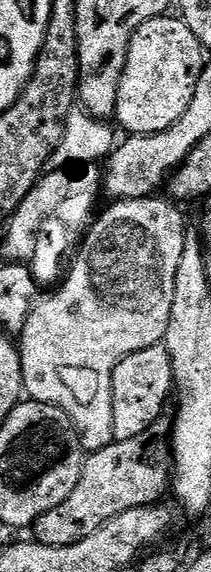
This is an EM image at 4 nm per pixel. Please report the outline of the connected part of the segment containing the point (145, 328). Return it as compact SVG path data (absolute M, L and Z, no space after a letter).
M148 198L146 200L117 200L108 203L108 208L103 213L94 217L93 223L86 229L87 237L67 272L67 281L60 283L52 296L47 296L38 301L28 314L24 328L17 340L21 370L23 371L23 386L26 395L32 400L40 400L46 404L57 406L69 414L75 429L79 431L79 442L83 445L84 453L90 454L109 446L115 440L113 434L113 374L119 361L123 357L151 348L155 344L163 344L169 326L169 314L173 310L173 278L177 278L177 265L181 263L181 250L183 249L183 216L178 212L176 205L170 199Z

